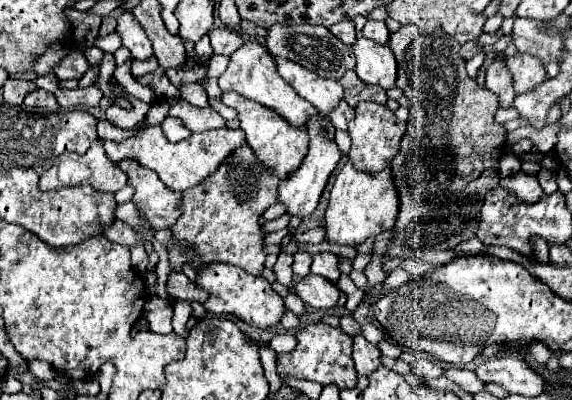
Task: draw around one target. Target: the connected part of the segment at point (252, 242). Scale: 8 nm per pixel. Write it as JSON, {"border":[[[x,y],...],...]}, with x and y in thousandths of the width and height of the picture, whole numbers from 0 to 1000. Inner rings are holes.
{"border":[[[425,363],[379,423],[379,433],[355,448],[337,473],[320,478],[320,533],[316,548],[299,568],[304,595],[292,615],[299,673],[318,678],[320,663],[332,653],[337,655],[337,670],[346,668],[346,655],[327,643],[329,613],[337,608],[348,643],[355,643],[355,658],[404,658],[453,693],[463,655],[463,588],[456,583],[453,543],[470,513],[484,508],[484,463],[488,453],[481,453],[481,443],[467,443],[467,433],[446,413],[446,388],[439,383],[435,363]],[[304,598],[320,598],[323,615],[315,618]]]}

